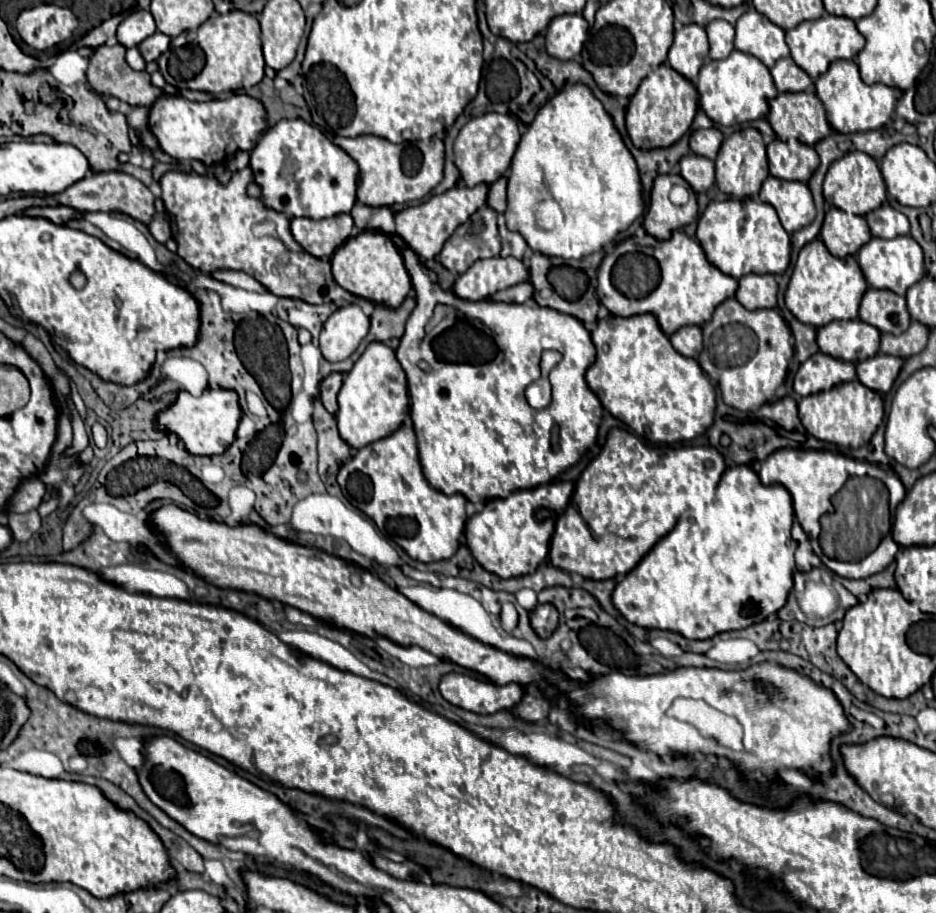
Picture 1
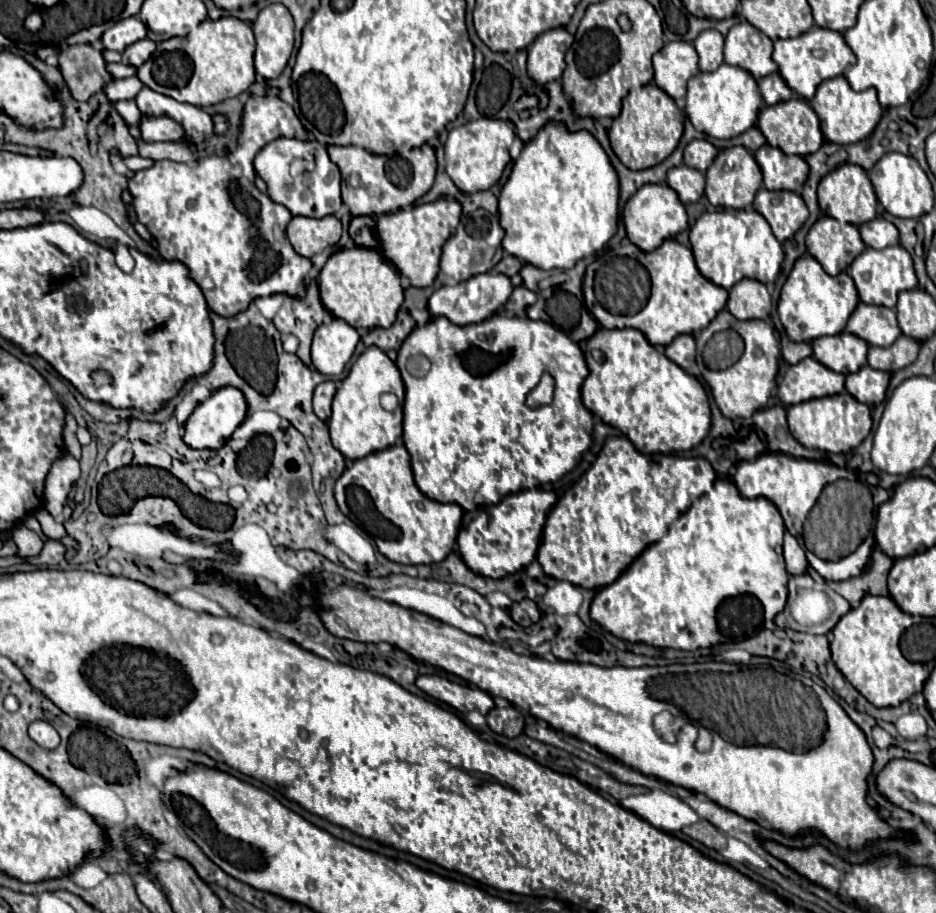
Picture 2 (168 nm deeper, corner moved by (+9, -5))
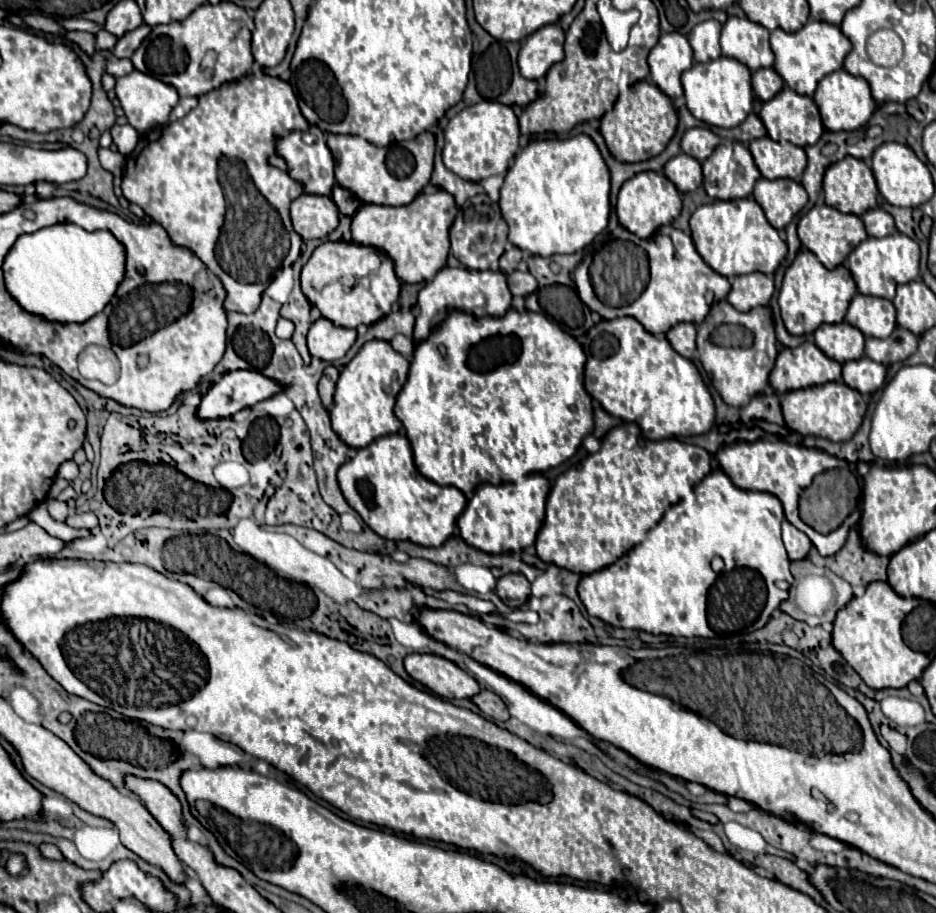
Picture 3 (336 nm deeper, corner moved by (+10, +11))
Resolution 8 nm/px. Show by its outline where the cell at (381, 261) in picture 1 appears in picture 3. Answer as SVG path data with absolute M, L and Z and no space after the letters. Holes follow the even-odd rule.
M324 242L302 268L302 292L320 310L322 318L334 326L356 328L360 324L374 324L390 314L400 294L400 280L384 252L352 242Z

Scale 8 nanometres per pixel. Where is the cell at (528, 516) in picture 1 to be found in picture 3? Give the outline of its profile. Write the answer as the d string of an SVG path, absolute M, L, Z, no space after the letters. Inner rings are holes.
M526 476L524 480L504 484L480 484L472 498L468 498L468 506L458 518L460 534L466 544L488 554L520 552L534 544L536 532L544 522L544 500L546 492L526 492Z

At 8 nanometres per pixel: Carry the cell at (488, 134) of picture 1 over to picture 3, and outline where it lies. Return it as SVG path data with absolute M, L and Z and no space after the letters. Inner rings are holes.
M482 100L458 112L448 122L444 136L446 136L446 144L442 150L444 166L450 172L458 174L462 180L470 180L470 182L480 182L494 174L506 174L510 160L514 158L520 146L518 144L520 130L514 110L506 104L492 100Z

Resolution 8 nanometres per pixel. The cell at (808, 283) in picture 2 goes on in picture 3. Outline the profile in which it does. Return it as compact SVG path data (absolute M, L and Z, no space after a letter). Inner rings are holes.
M800 250L796 260L784 274L784 282L778 296L784 326L794 336L810 336L820 324L842 322L854 294L856 294L856 284L848 268L836 266L834 270L828 270L820 264L820 260L812 252Z

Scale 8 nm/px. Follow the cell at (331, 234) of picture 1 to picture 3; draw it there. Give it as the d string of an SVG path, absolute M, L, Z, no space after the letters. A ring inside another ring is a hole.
M302 194L292 206L292 224L294 230L304 238L326 238L338 226L338 208L330 196Z

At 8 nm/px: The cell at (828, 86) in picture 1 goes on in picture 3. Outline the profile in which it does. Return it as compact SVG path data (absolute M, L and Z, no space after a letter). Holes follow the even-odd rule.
M836 70L836 72L824 76L818 82L814 100L816 100L816 106L820 108L820 116L824 120L824 128L832 130L832 132L842 132L842 130L844 132L852 132L852 130L864 128L868 124L874 108L876 108L866 80L864 78L856 78L856 76L852 76L852 74L844 72L844 70Z

